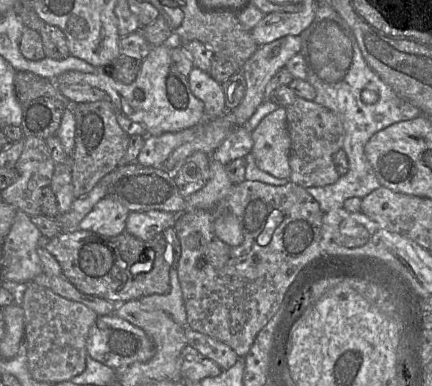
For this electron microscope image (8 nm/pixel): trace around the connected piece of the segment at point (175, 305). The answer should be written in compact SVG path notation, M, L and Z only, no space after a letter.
M171 266L170 268L169 279L170 279L169 293L163 294L163 295L160 295L160 294L147 295L145 297L141 297L139 299L134 299L134 300L140 300L143 304L148 305L153 309L162 310L165 313L167 313L175 323L181 326L188 326L187 315L186 315L186 310L185 310L183 296L182 296L182 289L178 279L176 267L174 266Z

